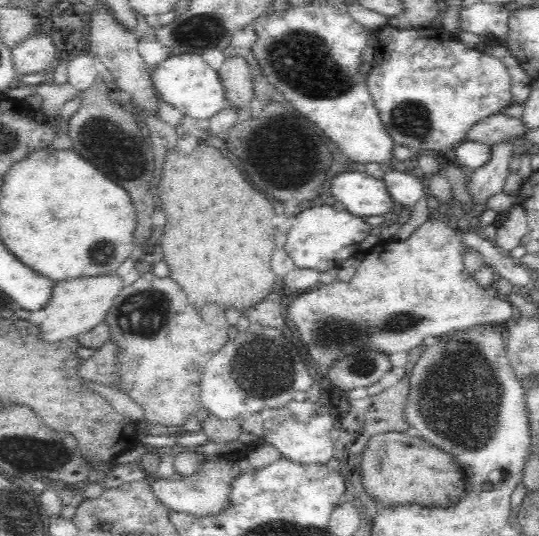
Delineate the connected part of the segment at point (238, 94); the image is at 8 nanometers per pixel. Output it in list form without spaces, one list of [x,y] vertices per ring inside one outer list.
[[[240,54],[225,57],[218,70],[221,75],[228,104],[243,108],[254,96],[253,67],[248,59]]]

